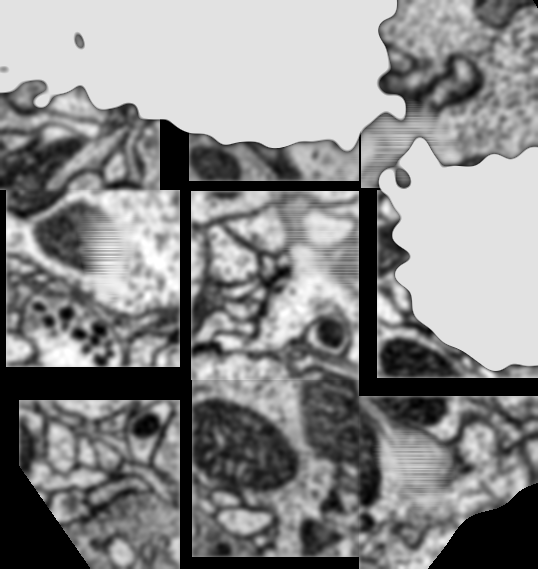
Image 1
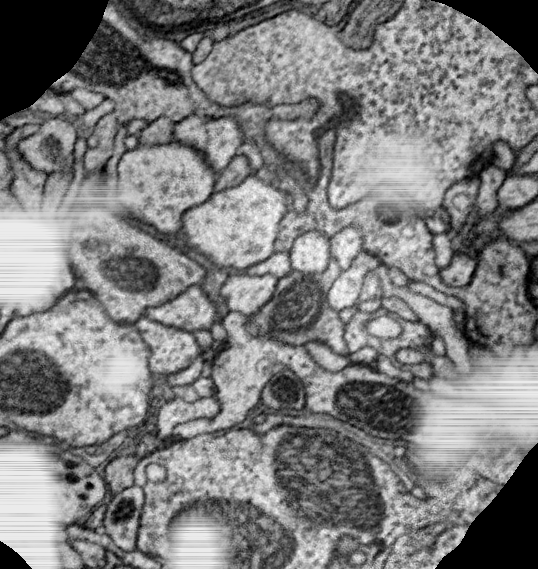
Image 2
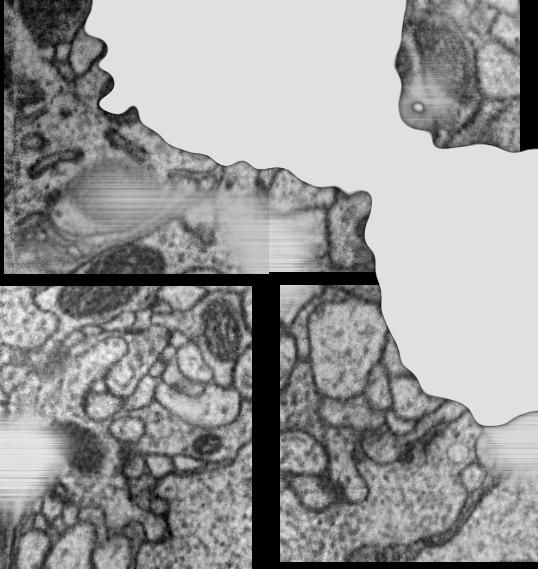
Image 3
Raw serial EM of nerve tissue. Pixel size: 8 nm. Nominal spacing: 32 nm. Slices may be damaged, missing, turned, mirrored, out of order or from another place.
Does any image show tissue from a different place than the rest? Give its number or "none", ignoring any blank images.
none

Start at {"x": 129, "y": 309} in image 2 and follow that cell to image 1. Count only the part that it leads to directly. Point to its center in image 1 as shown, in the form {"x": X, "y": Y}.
{"x": 214, "y": 166}

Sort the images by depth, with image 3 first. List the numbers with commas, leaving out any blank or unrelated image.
3, 1, 2

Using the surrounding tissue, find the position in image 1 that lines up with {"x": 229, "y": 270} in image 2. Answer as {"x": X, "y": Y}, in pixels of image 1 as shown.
{"x": 312, "y": 202}

